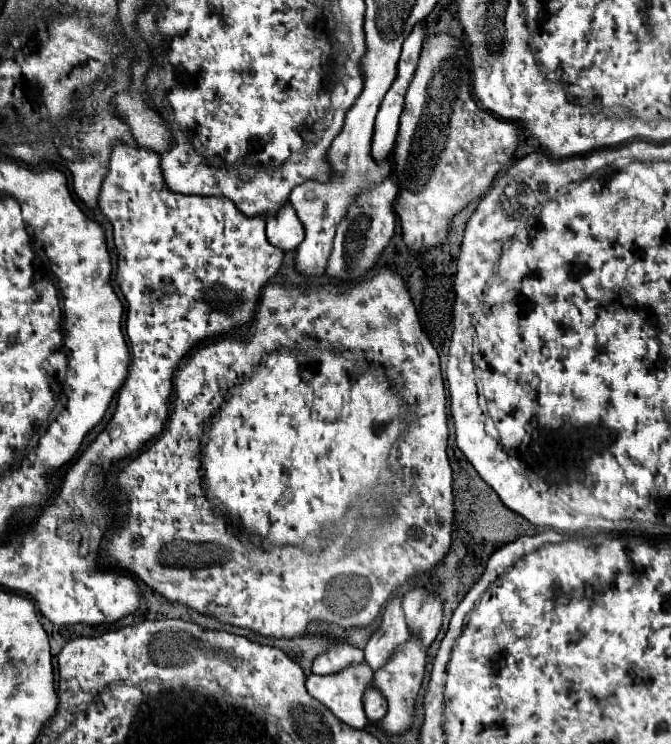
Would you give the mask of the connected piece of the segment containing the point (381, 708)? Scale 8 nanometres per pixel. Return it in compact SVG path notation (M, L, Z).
M374 687L366 689L362 701L364 701L364 713L370 721L380 721L386 715L386 701L378 691L374 691Z

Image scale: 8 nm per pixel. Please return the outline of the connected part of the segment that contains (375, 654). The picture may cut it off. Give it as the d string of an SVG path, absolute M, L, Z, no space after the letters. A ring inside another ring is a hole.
M394 597L388 601L384 613L382 613L382 623L378 629L372 633L364 647L364 657L368 665L376 671L380 669L390 655L396 651L398 645L406 643L410 639L408 625L404 621L404 611L402 611L402 599Z

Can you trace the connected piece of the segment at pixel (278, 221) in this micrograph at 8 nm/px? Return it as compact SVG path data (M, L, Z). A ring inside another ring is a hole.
M290 203L282 207L282 213L266 215L266 235L268 241L282 251L294 251L302 243L304 229Z

